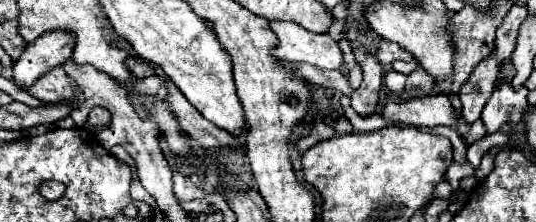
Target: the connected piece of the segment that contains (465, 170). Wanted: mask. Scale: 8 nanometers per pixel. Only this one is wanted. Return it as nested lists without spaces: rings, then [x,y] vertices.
[[[468,161],[463,164],[452,162],[446,171],[446,177],[453,191],[455,192],[460,185],[460,180],[467,176],[474,175],[475,170]]]

